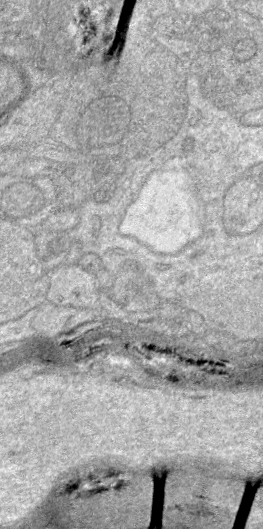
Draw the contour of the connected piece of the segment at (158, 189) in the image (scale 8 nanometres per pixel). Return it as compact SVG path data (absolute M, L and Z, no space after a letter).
M186 169L156 170L129 205L119 233L133 237L157 253L177 253L202 235L194 181Z

